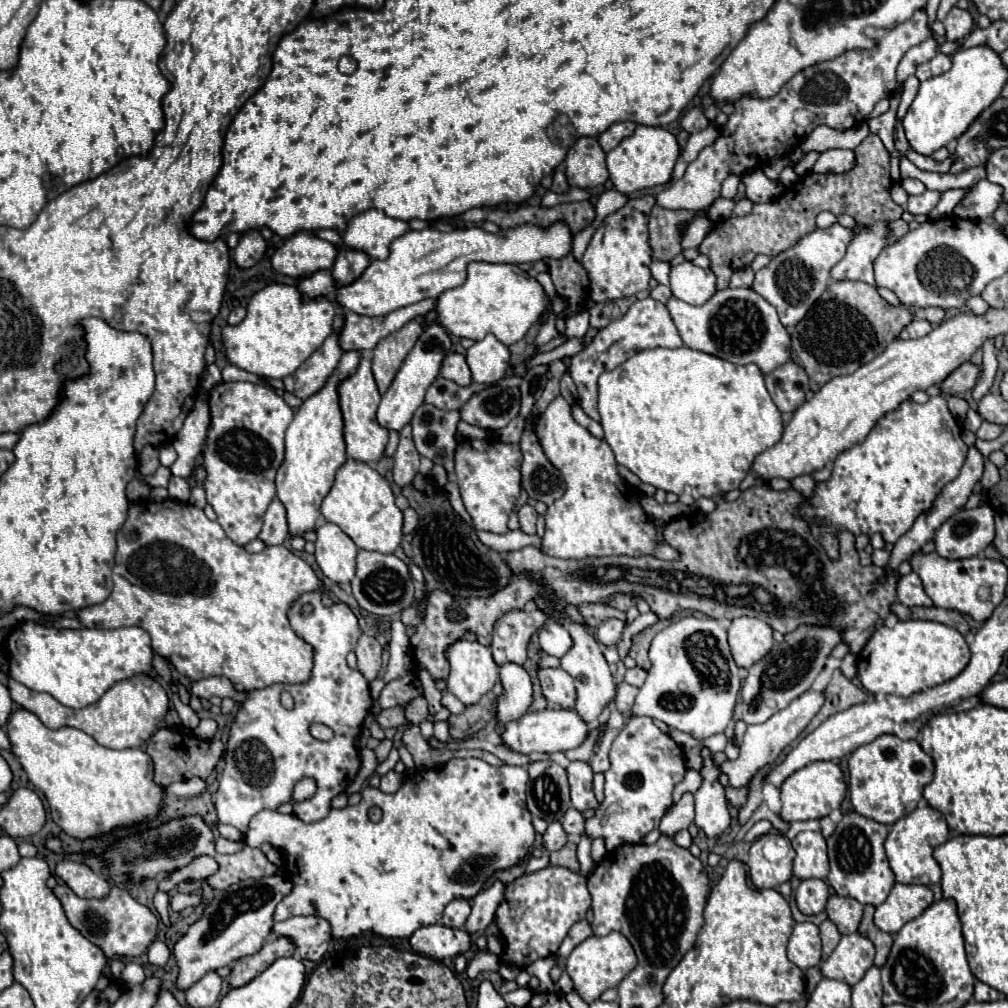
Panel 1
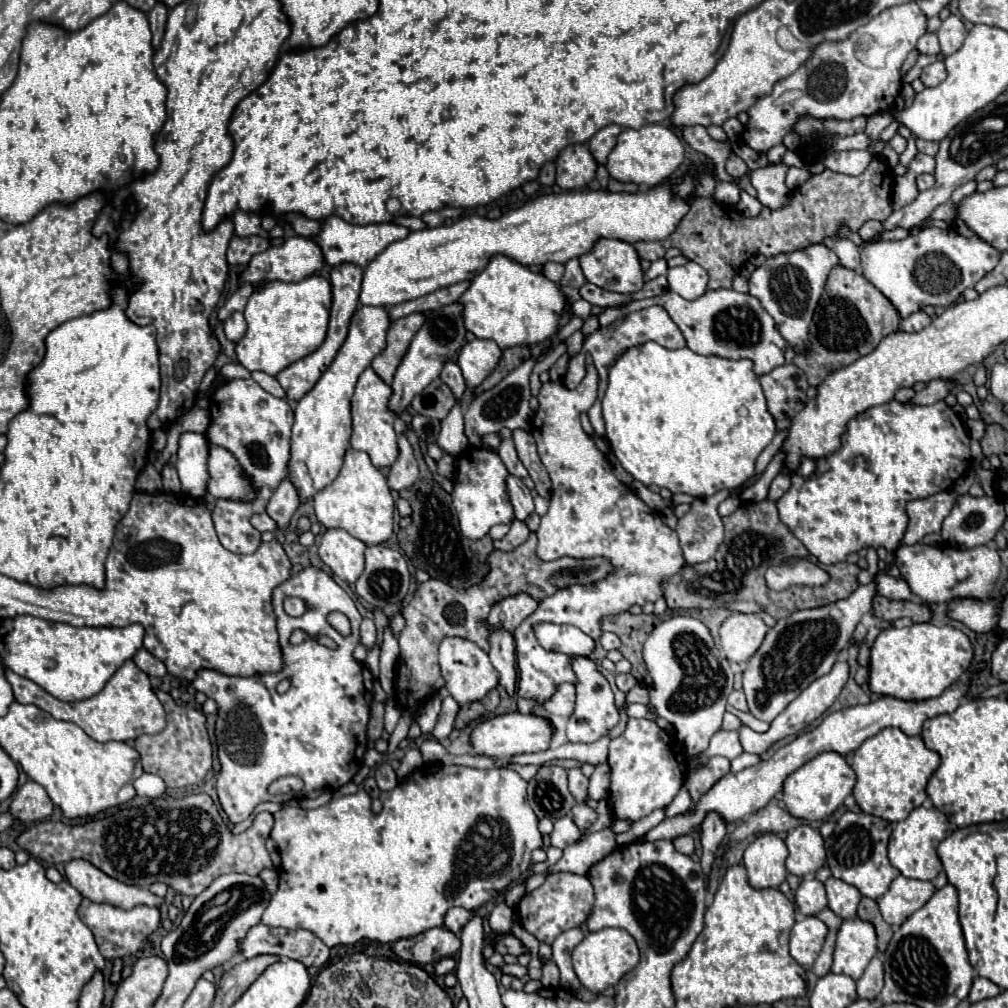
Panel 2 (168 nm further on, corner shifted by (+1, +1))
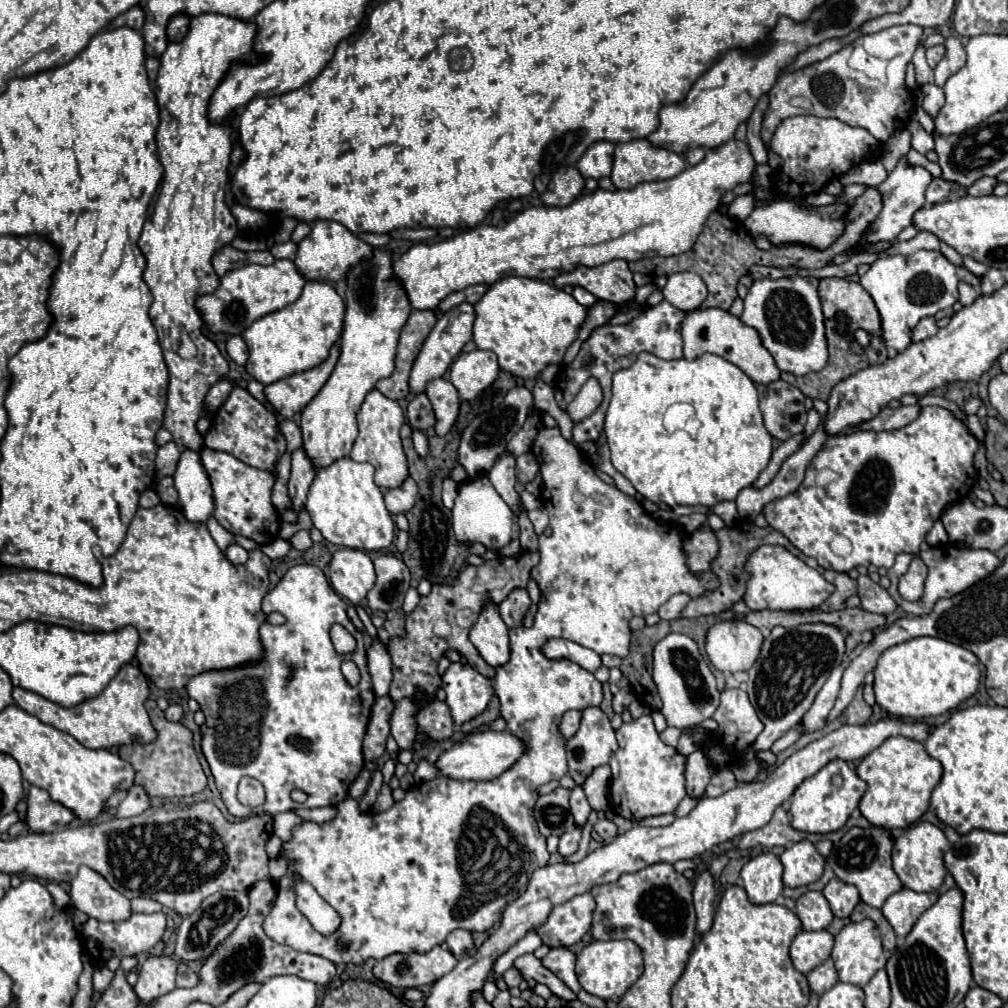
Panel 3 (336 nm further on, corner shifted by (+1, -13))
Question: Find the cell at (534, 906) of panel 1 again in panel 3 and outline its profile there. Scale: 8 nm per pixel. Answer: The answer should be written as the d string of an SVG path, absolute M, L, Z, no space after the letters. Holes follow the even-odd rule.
M589 892L553 906L547 922L535 928L543 944L549 948L567 948L577 944L591 928L595 900Z

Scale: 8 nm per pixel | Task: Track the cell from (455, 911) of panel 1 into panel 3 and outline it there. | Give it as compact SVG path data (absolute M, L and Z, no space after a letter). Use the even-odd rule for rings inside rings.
M459 928L459 930L453 930L449 936L447 936L447 946L449 946L449 950L457 956L457 958L465 958L467 954L467 950L471 950L473 948L473 938L471 938L471 932L469 930L463 930L463 928Z

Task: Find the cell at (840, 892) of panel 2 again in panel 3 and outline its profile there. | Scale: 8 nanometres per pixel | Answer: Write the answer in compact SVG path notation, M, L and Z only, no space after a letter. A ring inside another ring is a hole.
M831 880L825 888L823 888L823 896L827 898L833 916L837 918L849 918L853 908L859 904L859 892L855 886L843 884L839 880Z

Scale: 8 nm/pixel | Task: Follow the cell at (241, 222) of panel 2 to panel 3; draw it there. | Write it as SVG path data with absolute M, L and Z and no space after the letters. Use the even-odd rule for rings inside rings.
M288 241L282 244L275 244L271 248L271 253L275 259L291 259L295 258L297 245L292 241Z

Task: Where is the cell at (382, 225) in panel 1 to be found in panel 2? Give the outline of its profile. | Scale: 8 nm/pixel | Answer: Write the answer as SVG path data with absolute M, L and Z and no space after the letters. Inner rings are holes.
M327 216L321 222L319 234L311 236L311 240L315 244L319 244L319 248L323 252L323 260L329 266L339 266L343 262L349 262L349 264L357 264L357 266L365 268L391 242L403 240L407 234L409 234L409 230L403 228L403 226L397 226L397 224L367 224L367 226L359 226L359 224L349 224L343 218L339 218L339 216Z

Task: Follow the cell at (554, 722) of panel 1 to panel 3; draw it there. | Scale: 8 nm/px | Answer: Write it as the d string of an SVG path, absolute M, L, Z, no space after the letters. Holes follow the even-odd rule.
M485 730L485 732L467 734L451 750L443 752L435 766L443 776L449 776L455 780L493 780L501 776L505 770L509 770L525 752L527 752L525 742L519 736L511 734L509 730L503 730L503 732Z

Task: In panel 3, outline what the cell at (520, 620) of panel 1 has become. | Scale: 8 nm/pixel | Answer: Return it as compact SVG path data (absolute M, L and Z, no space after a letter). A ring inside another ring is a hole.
M513 590L507 600L503 600L503 604L499 604L499 614L503 618L503 622L507 624L507 628L519 628L523 624L523 618L527 614L531 606L531 598L527 594L527 590Z

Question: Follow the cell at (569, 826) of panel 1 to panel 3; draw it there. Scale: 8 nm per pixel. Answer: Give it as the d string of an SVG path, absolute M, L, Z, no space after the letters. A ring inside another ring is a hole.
M607 818L597 820L597 822L593 824L593 830L595 830L603 840L611 840L611 838L617 836L617 826L615 826L611 820L607 820Z

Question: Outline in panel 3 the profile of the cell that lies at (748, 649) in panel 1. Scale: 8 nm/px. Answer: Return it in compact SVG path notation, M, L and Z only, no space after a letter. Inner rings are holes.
M717 622L707 632L705 650L711 664L721 672L749 670L759 656L763 634L745 622Z

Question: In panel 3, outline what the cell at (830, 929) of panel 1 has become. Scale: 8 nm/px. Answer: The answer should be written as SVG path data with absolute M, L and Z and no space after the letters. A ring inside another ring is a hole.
M825 960L821 966L817 966L815 970L811 970L807 974L807 980L809 980L809 986L815 994L823 994L827 992L831 986L837 984L837 972L835 972L835 966L833 966L833 960Z

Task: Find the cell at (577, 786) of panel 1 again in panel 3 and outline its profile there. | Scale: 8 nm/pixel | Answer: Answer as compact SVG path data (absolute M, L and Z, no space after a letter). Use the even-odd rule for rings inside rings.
M575 786L571 790L571 814L575 818L575 824L583 826L585 820L587 820L587 816L589 816L589 812L591 812L591 806L589 806L589 802L585 798L583 788L581 786Z

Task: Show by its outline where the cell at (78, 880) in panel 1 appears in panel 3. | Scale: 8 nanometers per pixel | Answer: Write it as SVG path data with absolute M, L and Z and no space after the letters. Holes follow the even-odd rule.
M83 866L69 882L69 896L77 910L99 922L125 922L131 918L131 902L111 888L103 876Z

